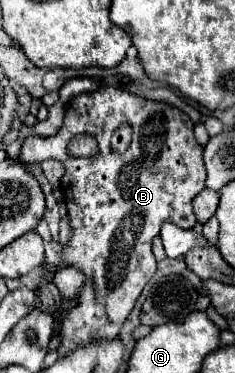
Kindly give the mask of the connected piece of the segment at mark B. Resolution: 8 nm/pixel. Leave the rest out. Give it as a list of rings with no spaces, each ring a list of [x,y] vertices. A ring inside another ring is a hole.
[[[122,77],[106,79],[106,85],[94,93],[82,93],[66,103],[66,117],[62,129],[54,137],[26,137],[22,143],[20,161],[22,163],[42,163],[44,159],[58,159],[64,163],[66,173],[62,177],[64,201],[68,207],[68,221],[72,229],[70,241],[62,247],[62,259],[68,267],[78,269],[84,273],[86,283],[92,281],[94,291],[94,305],[86,307],[86,297],[78,297],[78,305],[66,313],[58,337],[58,357],[66,357],[80,345],[88,345],[98,339],[114,339],[120,333],[122,323],[130,315],[138,295],[142,293],[144,285],[156,273],[156,259],[152,253],[152,241],[160,235],[160,227],[164,221],[170,221],[182,229],[192,229],[196,223],[196,215],[192,211],[192,199],[204,189],[206,181],[206,167],[202,161],[204,149],[198,145],[194,137],[194,123],[190,117],[172,107],[168,103],[148,101],[144,97],[132,95],[118,87]],[[120,125],[132,127],[132,143],[126,153],[114,155],[110,151],[110,137]],[[88,133],[98,141],[100,153],[98,157],[68,157],[66,145],[68,141],[78,135]]]

